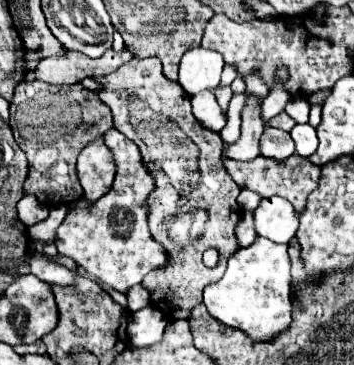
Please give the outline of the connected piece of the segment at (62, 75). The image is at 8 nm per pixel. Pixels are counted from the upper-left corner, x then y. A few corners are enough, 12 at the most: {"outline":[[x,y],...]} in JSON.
{"outline":[[109,49],[99,61],[65,51],[43,59],[35,77],[51,85],[73,85],[109,75],[131,53]]}

